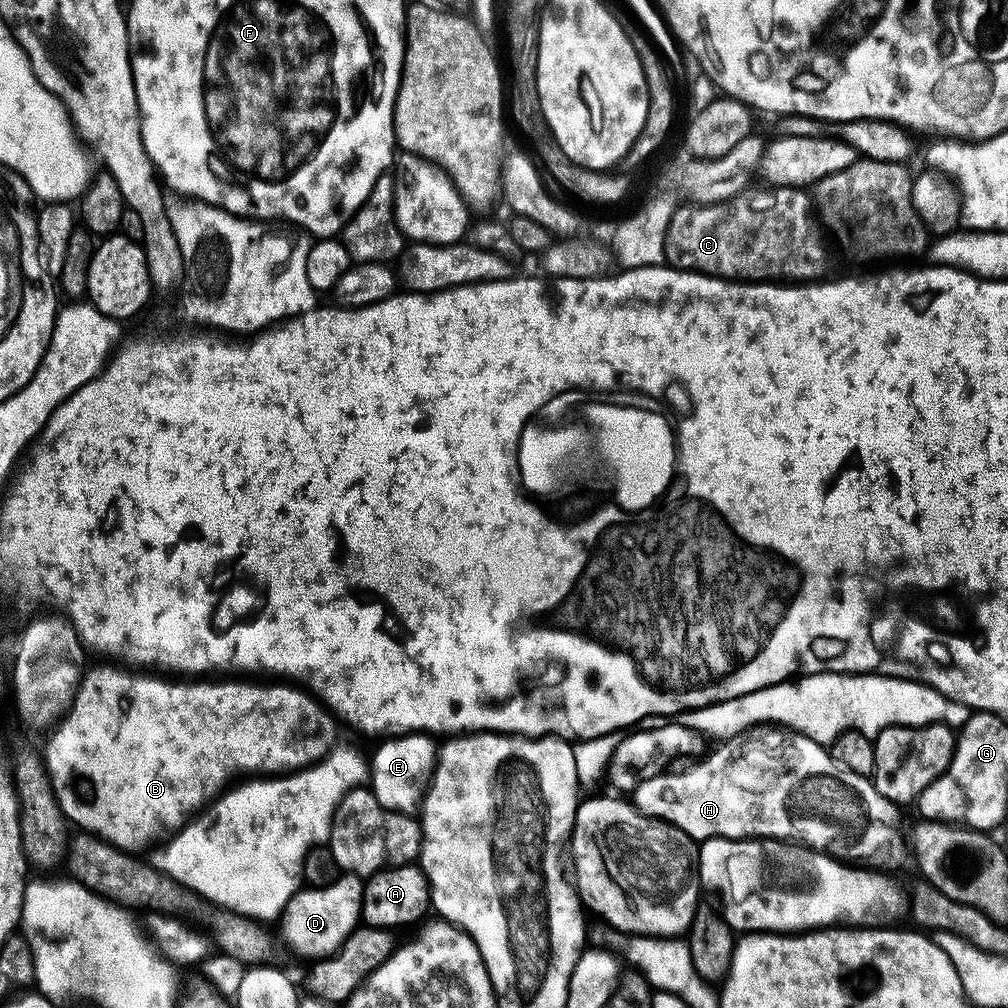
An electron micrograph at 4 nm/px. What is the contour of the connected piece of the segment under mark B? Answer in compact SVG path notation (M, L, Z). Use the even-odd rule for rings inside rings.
M108 662L100 663L104 664L90 669L89 672L87 669L80 687L72 697L72 703L69 704L66 715L55 725L56 733L44 744L42 763L47 771L48 782L52 786L55 798L60 803L61 810L64 811L65 820L71 822L75 827L77 824L80 827L77 829L83 830L85 833L99 836L101 840L107 840L113 849L140 848L143 844L150 843L151 840L159 841L160 832L172 834L183 828L193 814L199 813L205 805L215 800L237 778L243 777L245 774L287 774L307 768L323 760L337 743L337 721L334 719L333 713L329 712L319 700L299 687L289 686L284 682L272 682L272 685L251 684L248 681L251 679L248 678L224 678L221 679L224 680L221 684L181 682L179 679L165 678L160 674L141 674L139 671L125 670L123 667L113 666Z

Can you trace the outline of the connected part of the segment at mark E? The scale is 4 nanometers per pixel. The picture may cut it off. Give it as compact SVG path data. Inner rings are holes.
M409 733L385 739L370 756L370 791L382 806L395 812L415 813L427 793L436 769L436 742L427 733Z

